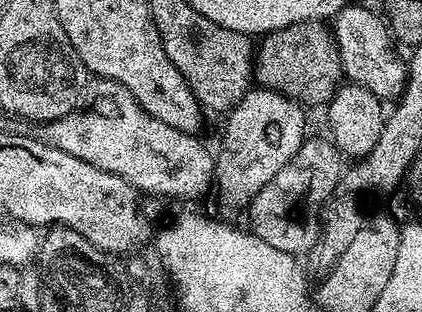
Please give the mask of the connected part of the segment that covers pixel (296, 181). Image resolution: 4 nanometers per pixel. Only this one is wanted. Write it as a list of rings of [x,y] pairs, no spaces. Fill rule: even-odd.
[[[324,139],[304,140],[291,162],[287,162],[287,166],[283,166],[283,170],[279,170],[279,174],[275,174],[275,178],[263,186],[263,190],[254,194],[247,209],[248,227],[253,235],[267,242],[267,246],[275,246],[275,250],[283,250],[298,258],[318,247],[323,209],[343,175],[341,153],[332,139]]]

